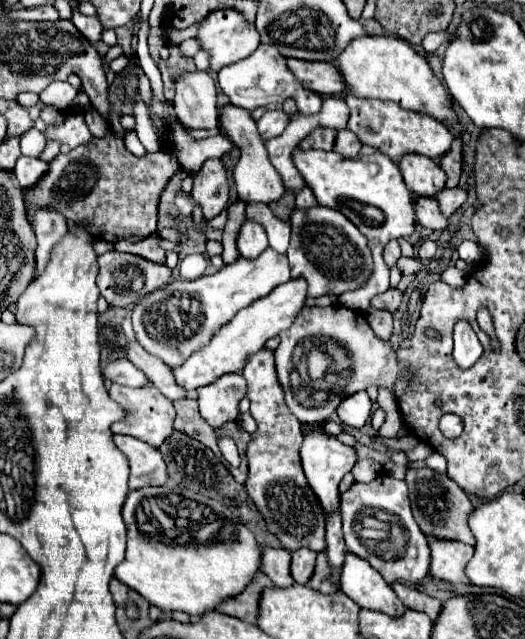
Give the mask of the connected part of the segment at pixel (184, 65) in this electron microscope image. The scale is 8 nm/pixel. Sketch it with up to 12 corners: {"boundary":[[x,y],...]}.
{"boundary":[[169,43],[169,59],[159,63],[164,95],[172,101],[175,82],[184,71],[194,72],[193,58]]}

